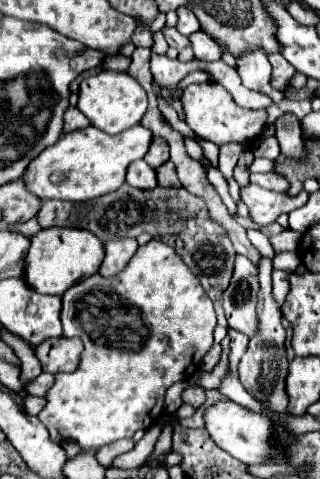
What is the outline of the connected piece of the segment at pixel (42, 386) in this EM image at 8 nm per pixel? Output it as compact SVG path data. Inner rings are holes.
M41 372L35 380L27 382L25 390L27 390L27 394L31 394L31 396L45 396L51 386L53 386L53 376L47 374L47 372Z

